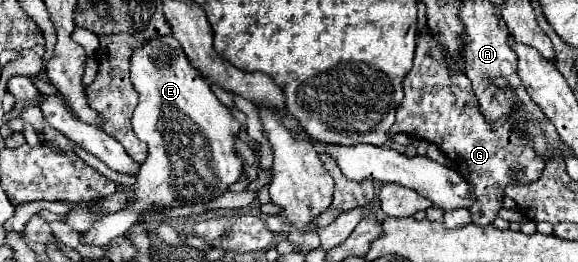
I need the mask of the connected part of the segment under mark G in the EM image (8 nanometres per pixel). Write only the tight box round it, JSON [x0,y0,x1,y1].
[391,33,545,225]

